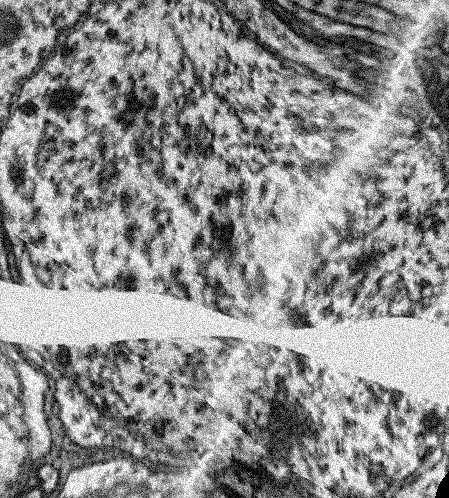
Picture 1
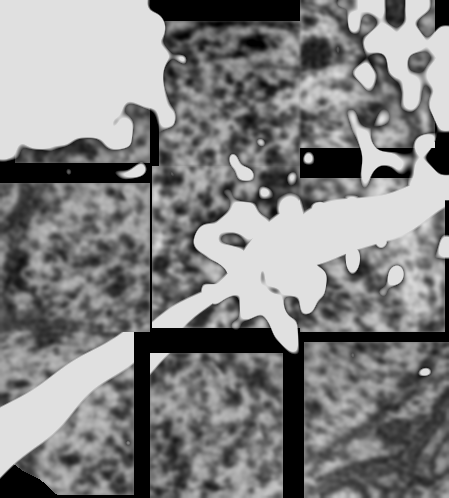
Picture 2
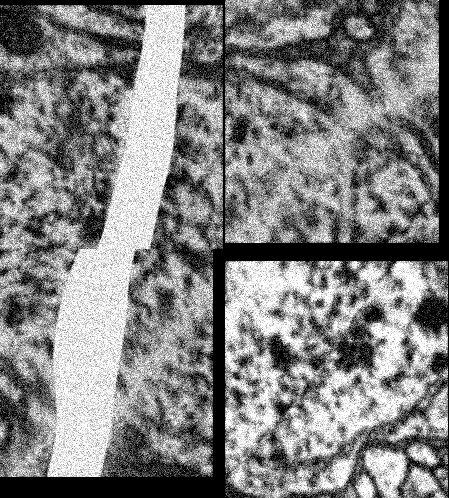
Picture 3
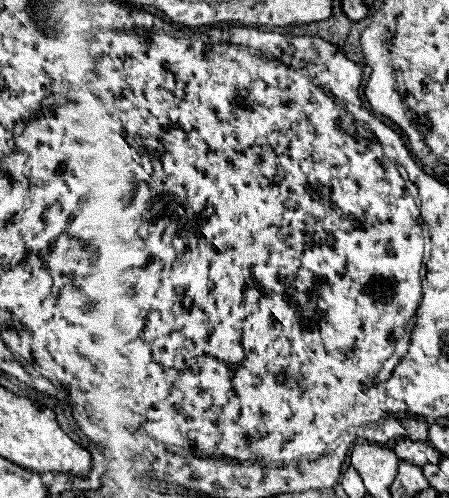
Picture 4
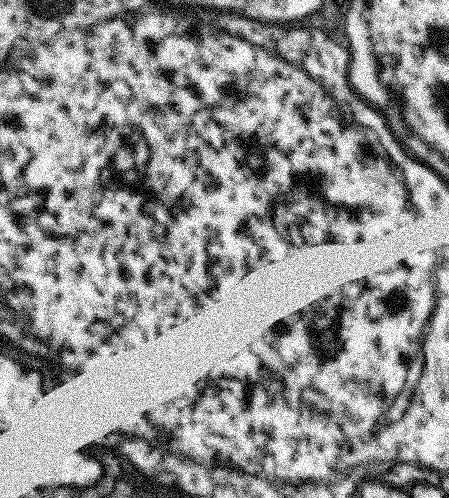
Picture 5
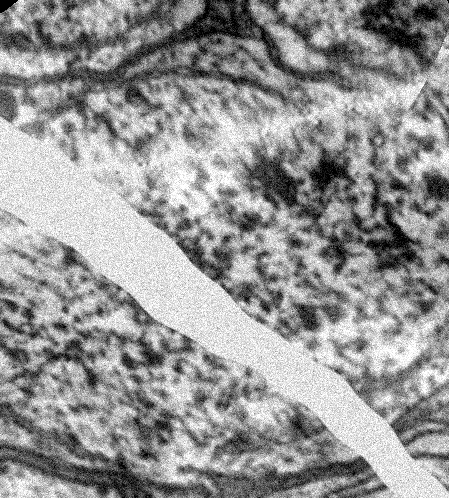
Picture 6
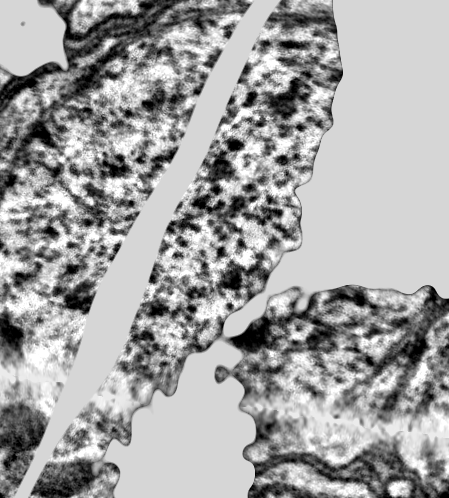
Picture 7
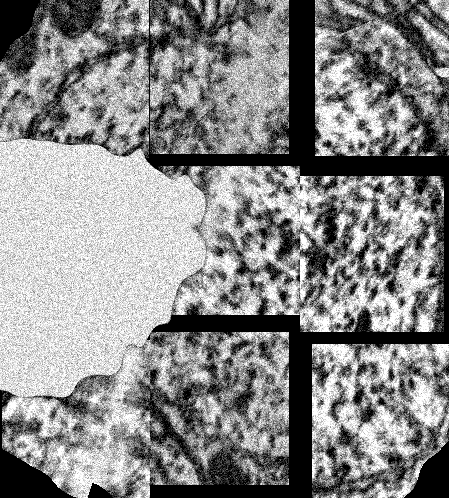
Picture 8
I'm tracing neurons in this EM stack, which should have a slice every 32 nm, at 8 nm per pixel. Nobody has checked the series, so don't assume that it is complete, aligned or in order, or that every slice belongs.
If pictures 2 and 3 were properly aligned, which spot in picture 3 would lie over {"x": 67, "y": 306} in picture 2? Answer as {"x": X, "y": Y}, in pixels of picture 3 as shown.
{"x": 100, "y": 136}

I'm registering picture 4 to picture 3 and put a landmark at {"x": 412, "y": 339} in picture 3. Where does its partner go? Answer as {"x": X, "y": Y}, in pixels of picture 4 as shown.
{"x": 363, "y": 312}

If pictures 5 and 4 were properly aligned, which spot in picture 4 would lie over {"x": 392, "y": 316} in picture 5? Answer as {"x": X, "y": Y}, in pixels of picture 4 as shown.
{"x": 377, "y": 303}

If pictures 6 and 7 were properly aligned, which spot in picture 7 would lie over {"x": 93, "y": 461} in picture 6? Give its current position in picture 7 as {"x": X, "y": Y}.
{"x": 168, "y": 18}

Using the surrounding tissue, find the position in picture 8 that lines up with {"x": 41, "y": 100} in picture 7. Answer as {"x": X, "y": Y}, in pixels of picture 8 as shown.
{"x": 426, "y": 98}

